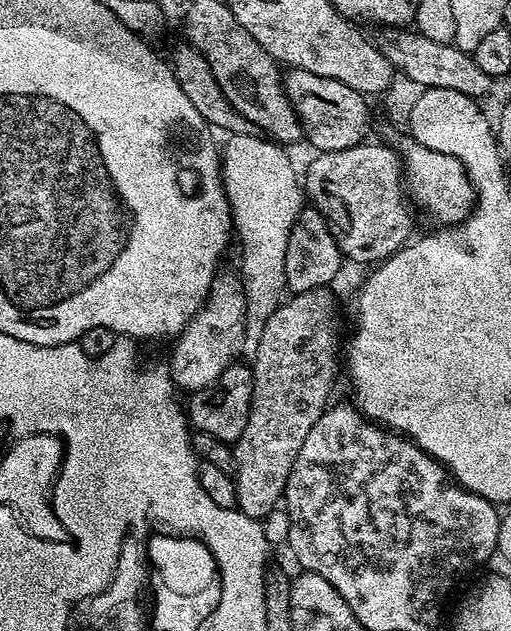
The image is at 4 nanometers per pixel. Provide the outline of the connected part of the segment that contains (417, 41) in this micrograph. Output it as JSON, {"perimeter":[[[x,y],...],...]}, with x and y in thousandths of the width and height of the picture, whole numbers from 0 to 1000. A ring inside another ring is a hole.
{"perimeter":[[[769,48],[748,71],[748,82],[771,109],[785,119],[796,120],[804,128],[820,133],[824,139],[863,139],[898,143],[902,149],[937,158],[965,133],[963,122],[945,116],[920,84],[904,81],[890,70],[873,71],[855,68],[828,59],[818,51],[802,48]]]}

